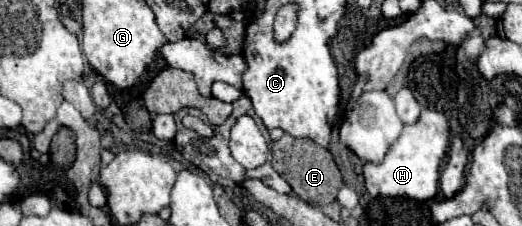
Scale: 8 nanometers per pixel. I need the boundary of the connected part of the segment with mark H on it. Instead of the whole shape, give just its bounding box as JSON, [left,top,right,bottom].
[363,109,449,201]

